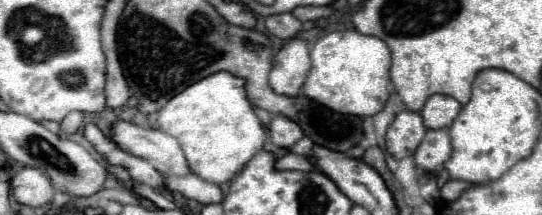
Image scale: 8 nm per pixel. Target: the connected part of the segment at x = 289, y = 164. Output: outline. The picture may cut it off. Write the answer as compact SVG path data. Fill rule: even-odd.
M298 154L282 156L282 158L278 158L278 162L274 166L278 166L278 170L302 170L302 172L310 172L312 170L308 158L306 156L298 156Z

